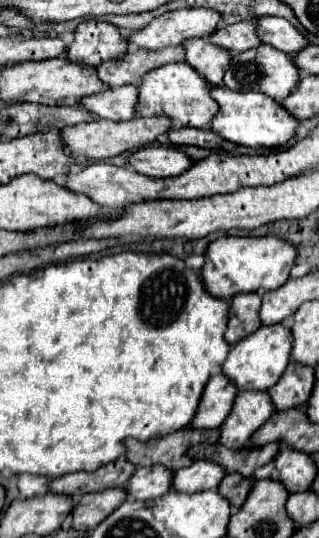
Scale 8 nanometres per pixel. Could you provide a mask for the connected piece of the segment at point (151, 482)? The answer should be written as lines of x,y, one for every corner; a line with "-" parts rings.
148,466
148,468
138,468
132,476
130,482
126,484
126,494
134,496
134,500
152,500
170,490
170,480
172,480
172,470
164,466

